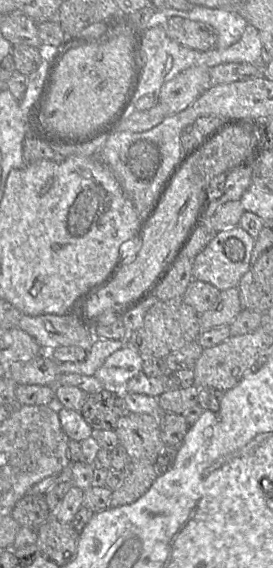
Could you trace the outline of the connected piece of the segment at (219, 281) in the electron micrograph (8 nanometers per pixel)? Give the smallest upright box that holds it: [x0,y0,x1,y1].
[193,225,255,291]

